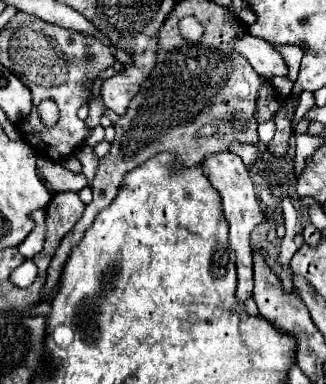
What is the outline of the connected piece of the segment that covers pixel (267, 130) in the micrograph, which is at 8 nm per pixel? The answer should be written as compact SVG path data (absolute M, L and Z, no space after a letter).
M272 117L272 119L268 119L268 121L264 121L264 123L260 123L260 125L258 125L258 135L260 135L260 141L268 145L268 141L270 141L270 139L272 139L272 135L274 135L274 131L276 131L274 117Z

